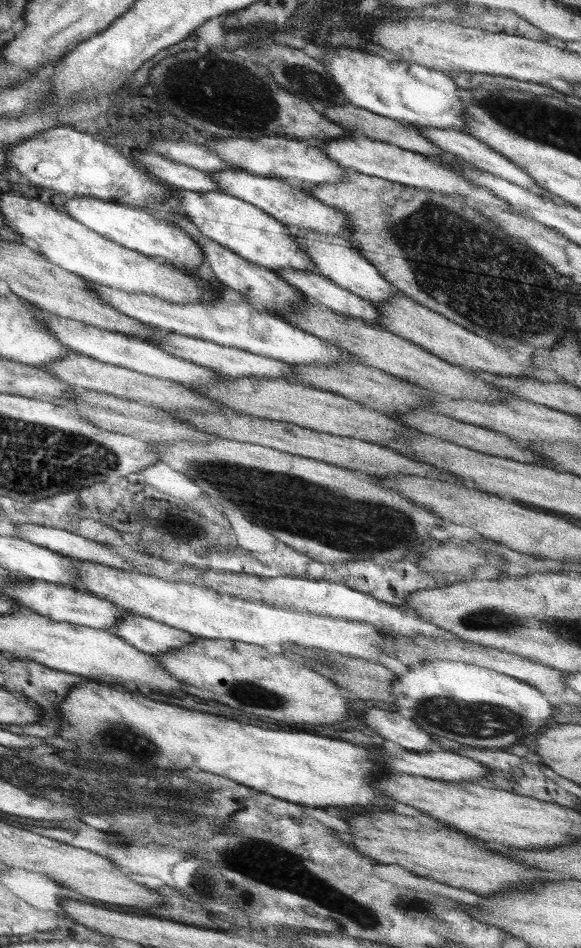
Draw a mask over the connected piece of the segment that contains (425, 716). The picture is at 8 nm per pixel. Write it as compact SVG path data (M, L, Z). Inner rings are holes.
M436 659L434 662L426 665L411 667L408 669L406 674L398 676L398 678L392 682L392 688L390 688L390 691L392 691L392 694L394 695L393 702L397 706L398 712L400 712L402 716L412 719L414 723L424 729L424 731L428 732L428 734L432 734L432 736L442 736L442 738L448 738L448 740L454 740L454 742L459 742L460 744L478 749L503 748L502 746L506 747L508 745L518 743L526 736L530 736L530 734L536 735L541 733L546 728L548 720L552 718L552 714L554 714L554 705L550 704L550 702L548 702L544 697L544 693L541 690L538 690L534 685L521 681L515 676L510 676L492 669L444 659Z

